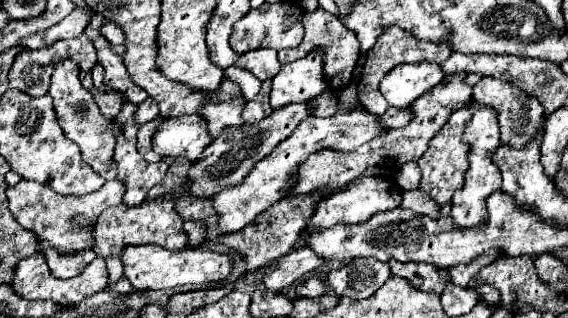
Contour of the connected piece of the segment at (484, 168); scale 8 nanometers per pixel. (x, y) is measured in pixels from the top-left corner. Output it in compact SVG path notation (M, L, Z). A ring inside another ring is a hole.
M472 99L466 105L466 109L472 111L472 117L464 125L462 141L470 145L470 151L468 151L470 169L466 171L466 183L464 183L464 187L460 191L456 191L454 197L452 197L450 217L460 227L474 227L474 225L480 225L484 221L484 211L486 211L486 199L488 199L488 195L492 195L492 191L496 191L500 187L500 183L502 183L500 171L498 171L498 167L492 161L492 157L494 157L494 153L496 153L496 149L500 145L500 131L498 131L496 111L492 111L492 107L480 105L478 101Z

